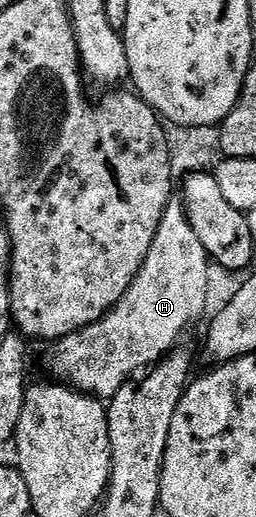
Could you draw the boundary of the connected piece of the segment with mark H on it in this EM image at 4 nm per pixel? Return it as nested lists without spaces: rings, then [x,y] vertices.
[[[172,199],[161,220],[161,226],[153,240],[153,246],[137,274],[137,278],[129,286],[129,290],[117,302],[112,312],[88,328],[74,332],[58,341],[55,353],[51,356],[51,372],[56,381],[87,393],[96,398],[110,398],[121,390],[124,384],[132,379],[138,368],[150,369],[168,354],[175,351],[179,340],[207,312],[206,294],[208,293],[208,273],[213,263],[207,255],[205,246],[197,234],[193,234],[191,217],[187,215],[184,201]]]

